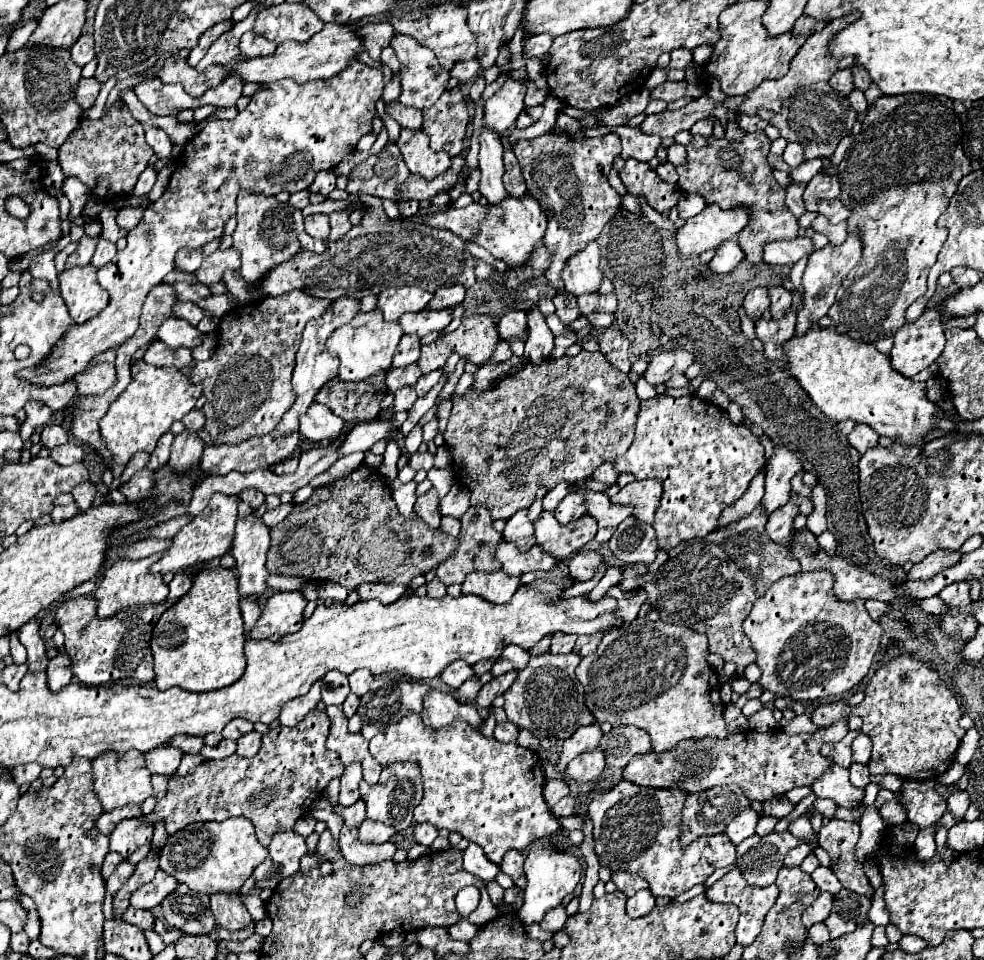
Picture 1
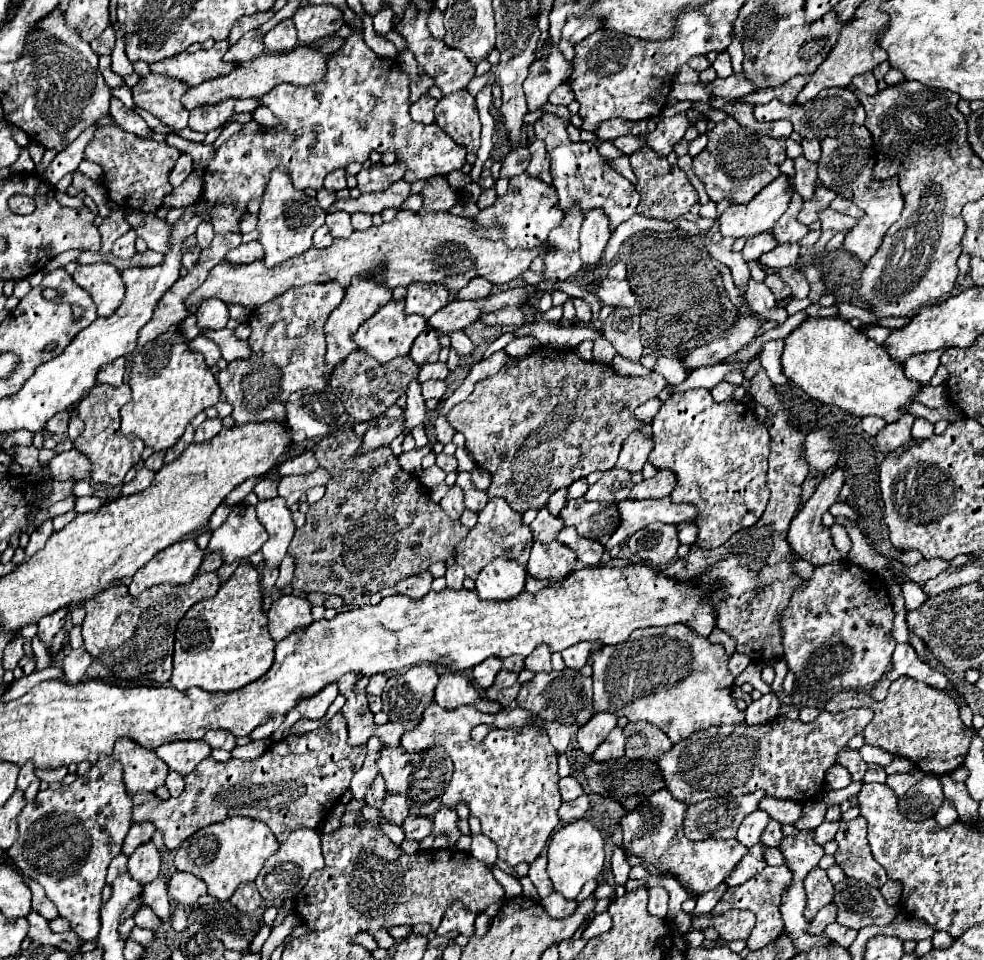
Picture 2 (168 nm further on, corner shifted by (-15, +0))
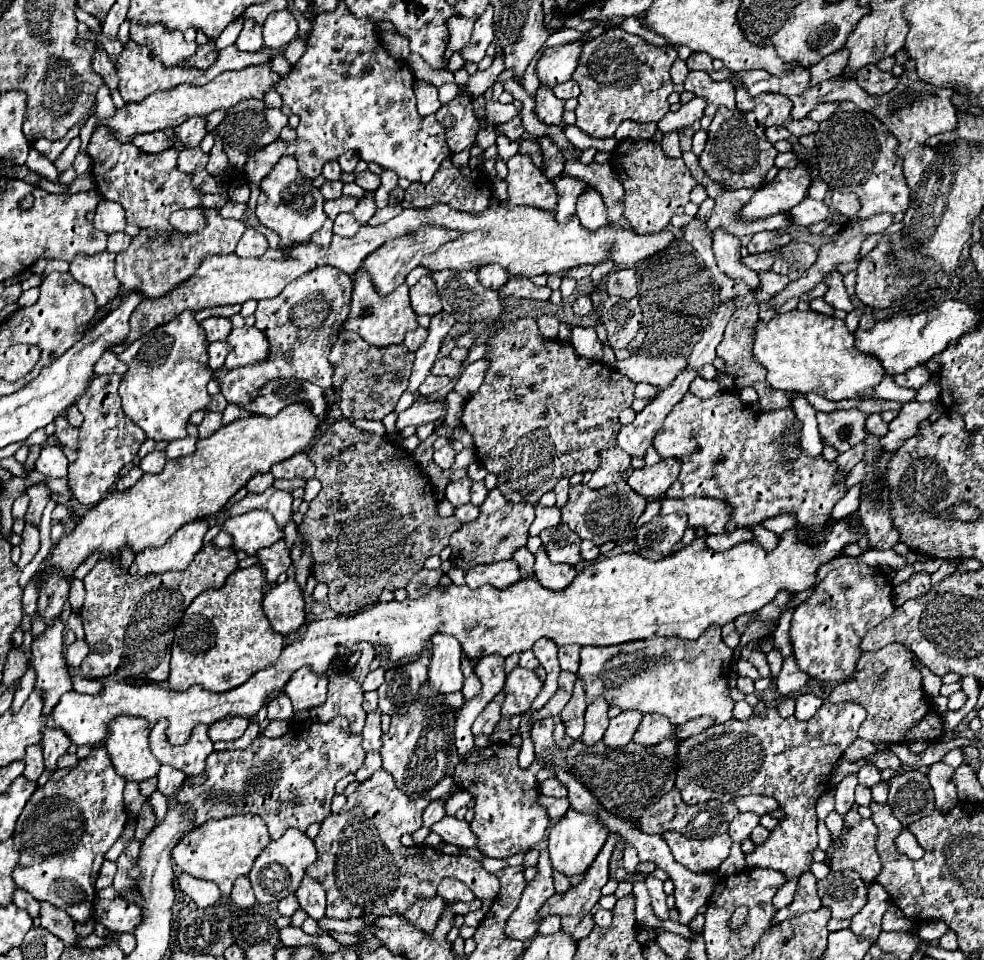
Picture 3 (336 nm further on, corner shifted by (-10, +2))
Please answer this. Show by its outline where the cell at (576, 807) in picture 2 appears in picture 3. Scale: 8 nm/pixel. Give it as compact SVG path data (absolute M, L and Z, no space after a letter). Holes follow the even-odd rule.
M540 797L544 809L548 811L550 819L560 819L568 809L570 809L570 801L564 797L564 799L556 799L556 797Z

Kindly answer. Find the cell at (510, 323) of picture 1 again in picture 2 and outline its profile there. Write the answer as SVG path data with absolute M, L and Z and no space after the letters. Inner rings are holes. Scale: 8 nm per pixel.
M503 307L493 313L483 313L479 317L479 321L485 325L517 325L519 327L519 325L523 325L525 317L519 307Z

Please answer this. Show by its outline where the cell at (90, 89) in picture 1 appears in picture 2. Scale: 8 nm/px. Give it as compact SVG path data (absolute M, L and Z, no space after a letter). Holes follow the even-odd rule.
M111 99L111 117L115 119L115 123L123 129L129 131L133 135L139 135L143 139L153 139L153 129L135 113L125 109L125 105L119 99Z

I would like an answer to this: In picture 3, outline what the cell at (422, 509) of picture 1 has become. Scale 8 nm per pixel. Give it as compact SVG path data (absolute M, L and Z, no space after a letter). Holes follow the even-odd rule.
M464 477L446 487L446 499L454 505L454 509L458 509L470 501L470 485L472 485L472 481Z

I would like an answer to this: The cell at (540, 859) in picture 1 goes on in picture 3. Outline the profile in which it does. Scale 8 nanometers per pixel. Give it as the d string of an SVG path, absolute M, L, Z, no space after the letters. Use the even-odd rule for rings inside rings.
M568 809L566 815L550 829L550 835L548 835L548 853L550 853L552 869L560 871L566 877L584 873L596 859L606 837L608 837L608 829L604 829L602 823L598 823L594 817L586 817L576 809Z

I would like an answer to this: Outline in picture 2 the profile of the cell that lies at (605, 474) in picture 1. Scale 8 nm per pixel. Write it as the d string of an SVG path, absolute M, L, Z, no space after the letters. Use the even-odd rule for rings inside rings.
M637 431L637 435L627 437L627 443L623 443L617 467L627 469L631 473L641 471L643 465L647 463L647 457L649 457L653 445L655 445L653 435L643 435L643 433Z

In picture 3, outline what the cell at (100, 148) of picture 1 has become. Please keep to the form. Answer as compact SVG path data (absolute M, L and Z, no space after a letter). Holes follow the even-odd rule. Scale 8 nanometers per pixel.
M98 125L90 137L88 155L92 159L92 175L100 195L108 201L120 203L130 225L164 233L178 233L178 229L168 223L170 213L174 209L192 209L200 205L202 193L192 187L192 175L186 175L176 167L176 147L162 153L142 153L134 143L122 143L110 127L106 129L104 125Z

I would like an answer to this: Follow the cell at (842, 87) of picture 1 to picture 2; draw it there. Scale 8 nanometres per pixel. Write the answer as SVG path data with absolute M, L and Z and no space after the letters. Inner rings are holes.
M869 71L869 73L863 73L863 75L857 75L855 79L853 79L853 85L855 87L859 87L859 91L863 91L863 93L867 93L867 95L875 95L877 91L879 91L879 83L877 83L877 79L873 77L873 73Z

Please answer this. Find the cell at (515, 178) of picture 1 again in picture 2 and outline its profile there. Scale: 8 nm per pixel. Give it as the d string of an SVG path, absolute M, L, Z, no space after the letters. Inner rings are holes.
M537 139L535 143L531 143L531 163L527 167L527 173L545 181L545 183L551 183L551 173L549 173L549 155L547 155L547 149L545 149L545 143L541 139Z

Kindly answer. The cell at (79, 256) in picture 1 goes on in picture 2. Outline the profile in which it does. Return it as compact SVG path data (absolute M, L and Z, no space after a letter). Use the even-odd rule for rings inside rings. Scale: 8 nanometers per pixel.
M113 209L111 215L107 219L103 219L103 223L99 225L99 233L103 237L103 245L101 245L101 253L109 253L111 245L125 235L131 229L131 225L125 219L123 209Z

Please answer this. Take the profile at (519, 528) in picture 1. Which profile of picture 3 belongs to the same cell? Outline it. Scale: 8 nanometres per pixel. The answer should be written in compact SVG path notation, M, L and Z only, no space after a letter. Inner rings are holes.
M536 505L536 519L530 527L530 535L540 535L542 529L554 527L560 523L560 509L558 507L540 507Z

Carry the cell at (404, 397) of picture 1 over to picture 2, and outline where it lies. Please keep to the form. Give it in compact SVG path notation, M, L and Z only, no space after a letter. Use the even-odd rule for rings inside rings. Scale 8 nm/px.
M427 381L427 383L423 383L423 397L425 399L431 399L431 397L437 397L437 399L441 399L443 395L445 395L445 391L447 391L447 383L445 381Z

